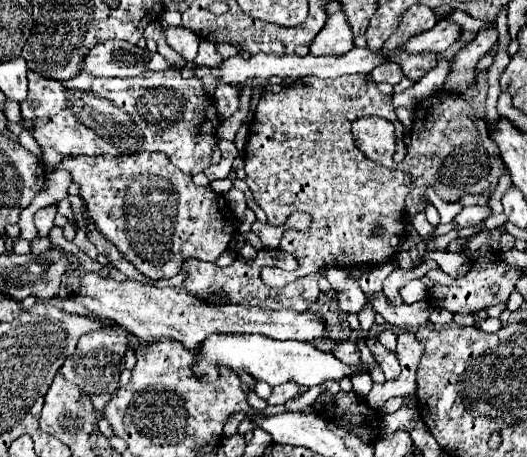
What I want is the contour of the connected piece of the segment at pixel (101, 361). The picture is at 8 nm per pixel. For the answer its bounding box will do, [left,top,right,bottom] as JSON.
[61,327,127,437]

